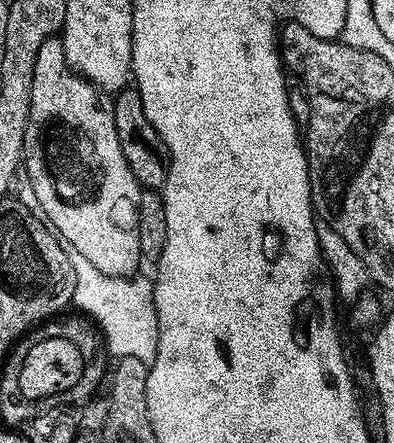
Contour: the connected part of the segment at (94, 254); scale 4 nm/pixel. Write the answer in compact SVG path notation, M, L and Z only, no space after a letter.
M59 37L47 39L45 45L38 50L37 65L33 71L33 97L29 100L29 125L25 129L25 141L23 142L22 166L25 168L26 178L30 179L33 185L33 193L37 193L37 201L41 201L42 218L58 232L67 247L77 249L77 253L83 254L88 261L93 261L93 265L106 275L131 277L138 272L135 270L139 267L139 259L144 258L139 236L139 193L141 188L133 177L133 169L129 169L129 161L125 161L125 153L121 153L121 141L117 141L117 125L113 125L112 96L100 91L98 87L83 78L78 71L74 71L65 57L63 40Z

